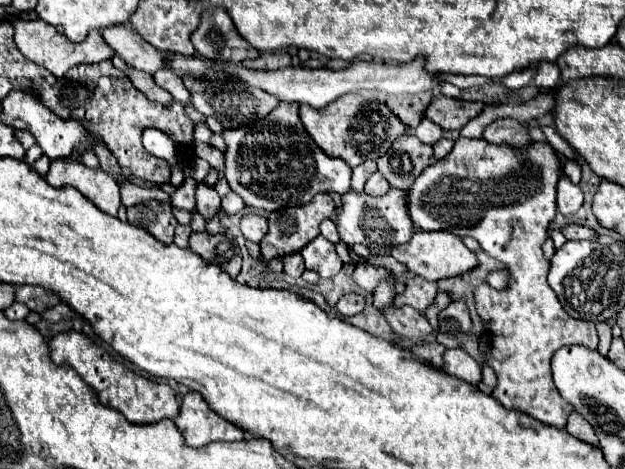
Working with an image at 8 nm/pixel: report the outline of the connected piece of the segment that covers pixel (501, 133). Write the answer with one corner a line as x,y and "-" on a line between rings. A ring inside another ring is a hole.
497,118
485,130
483,138
489,144
509,144
511,148
527,148
531,144
531,136
527,126
513,118

